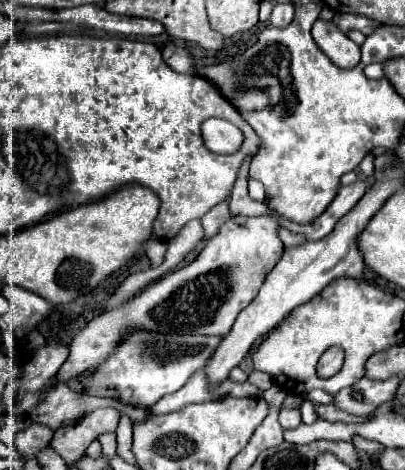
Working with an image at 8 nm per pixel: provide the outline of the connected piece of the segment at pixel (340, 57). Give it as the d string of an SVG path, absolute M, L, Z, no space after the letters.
M316 19L312 37L334 65L348 69L360 61L360 47L356 47L356 43L352 43L332 21Z

